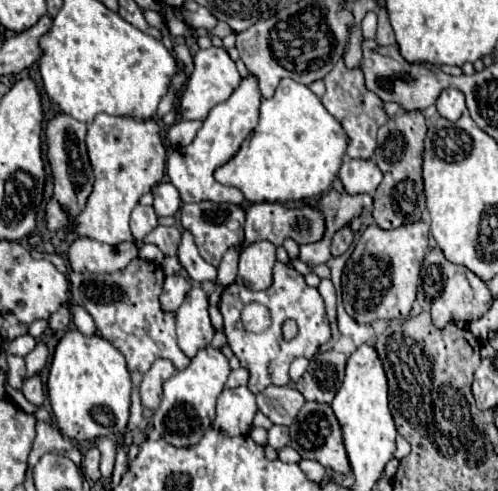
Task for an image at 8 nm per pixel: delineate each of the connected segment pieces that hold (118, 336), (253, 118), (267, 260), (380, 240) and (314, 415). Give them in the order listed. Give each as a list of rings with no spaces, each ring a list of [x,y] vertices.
[[[134,259],[124,271],[112,275],[72,271],[68,279],[72,303],[80,305],[92,315],[100,335],[126,357],[130,371],[138,371],[144,375],[160,357],[170,359],[178,371],[190,365],[190,359],[178,349],[174,333],[174,313],[162,313],[162,307],[158,305],[158,293],[162,293],[164,283],[160,265],[144,259]]]
[[[254,75],[248,79],[242,79],[238,89],[230,95],[228,101],[216,105],[208,117],[204,119],[204,125],[196,133],[194,141],[186,147],[176,148],[169,153],[166,159],[166,175],[170,183],[178,189],[182,203],[200,203],[200,201],[216,201],[216,203],[236,203],[242,205],[244,197],[238,189],[220,185],[214,179],[214,171],[228,163],[240,149],[242,141],[252,133],[254,125],[258,123],[258,109],[260,109],[262,97],[258,93],[258,83],[254,81]]]
[[[270,241],[250,243],[240,251],[236,281],[254,291],[268,289],[272,281],[274,263],[276,263],[276,247]]]
[[[426,221],[400,225],[396,229],[380,229],[370,225],[356,243],[342,275],[342,299],[350,317],[358,323],[378,319],[406,319],[416,299],[420,267],[428,249],[430,227]]]
[[[306,403],[300,409],[296,421],[290,425],[290,439],[292,439],[290,447],[296,449],[302,459],[314,459],[322,467],[332,469],[334,473],[340,473],[340,475],[350,473],[350,461],[348,461],[348,455],[342,443],[342,429],[330,405]]]

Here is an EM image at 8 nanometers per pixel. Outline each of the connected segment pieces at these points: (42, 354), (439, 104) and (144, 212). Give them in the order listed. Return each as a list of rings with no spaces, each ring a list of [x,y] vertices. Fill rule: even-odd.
[[[38,341],[36,347],[34,347],[34,351],[30,351],[24,359],[26,359],[26,367],[28,367],[26,377],[36,375],[46,365],[46,359],[48,359],[48,347],[46,347],[46,343]]]
[[[444,89],[436,101],[436,109],[438,109],[440,117],[444,117],[448,121],[458,121],[460,115],[466,111],[464,93],[458,89]]]
[[[136,205],[130,215],[130,231],[134,235],[134,241],[140,245],[146,233],[150,233],[158,225],[158,215],[154,213],[152,207]]]

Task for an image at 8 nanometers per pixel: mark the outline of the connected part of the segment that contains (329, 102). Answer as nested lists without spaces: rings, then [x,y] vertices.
[[[340,59],[334,65],[334,69],[324,77],[324,83],[326,83],[326,93],[322,95],[322,103],[342,123],[342,127],[346,129],[346,133],[350,137],[350,145],[346,151],[348,157],[372,159],[374,147],[376,147],[376,131],[380,125],[384,125],[388,121],[384,107],[382,107],[382,99],[366,89],[360,67],[348,69],[344,65],[344,59]]]

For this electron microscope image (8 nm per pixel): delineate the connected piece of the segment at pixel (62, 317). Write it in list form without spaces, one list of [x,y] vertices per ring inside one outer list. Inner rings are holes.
[[[62,305],[62,309],[58,309],[50,319],[48,319],[48,327],[52,331],[64,331],[70,325],[70,309],[68,305]]]

